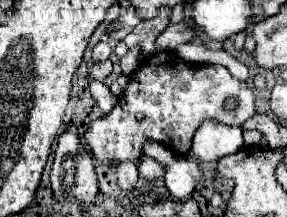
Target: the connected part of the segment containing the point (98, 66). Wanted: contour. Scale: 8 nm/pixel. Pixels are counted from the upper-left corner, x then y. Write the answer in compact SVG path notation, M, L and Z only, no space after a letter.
M106 60L106 62L96 62L96 64L92 64L92 68L90 68L90 78L100 80L100 82L104 82L110 74L112 74L112 62L110 62L110 60Z

